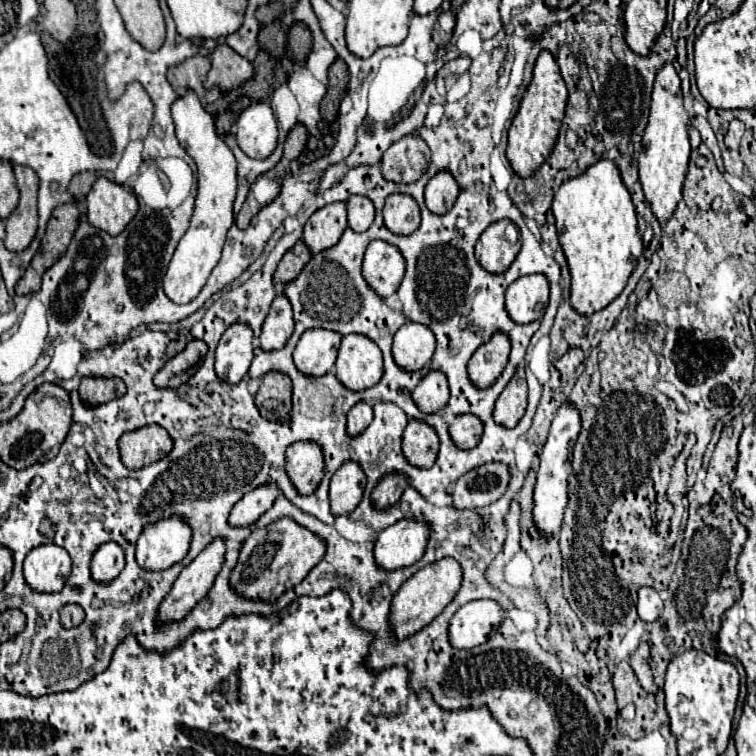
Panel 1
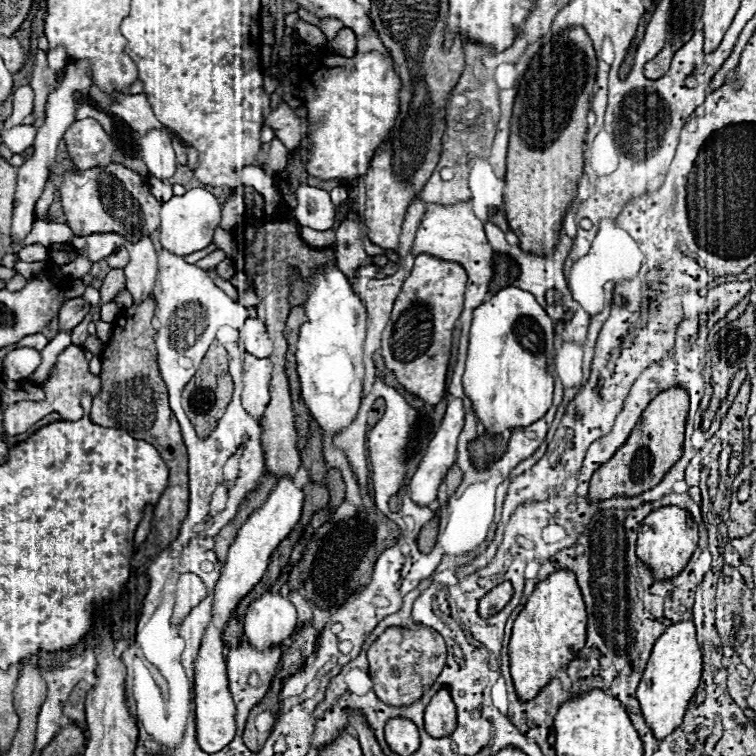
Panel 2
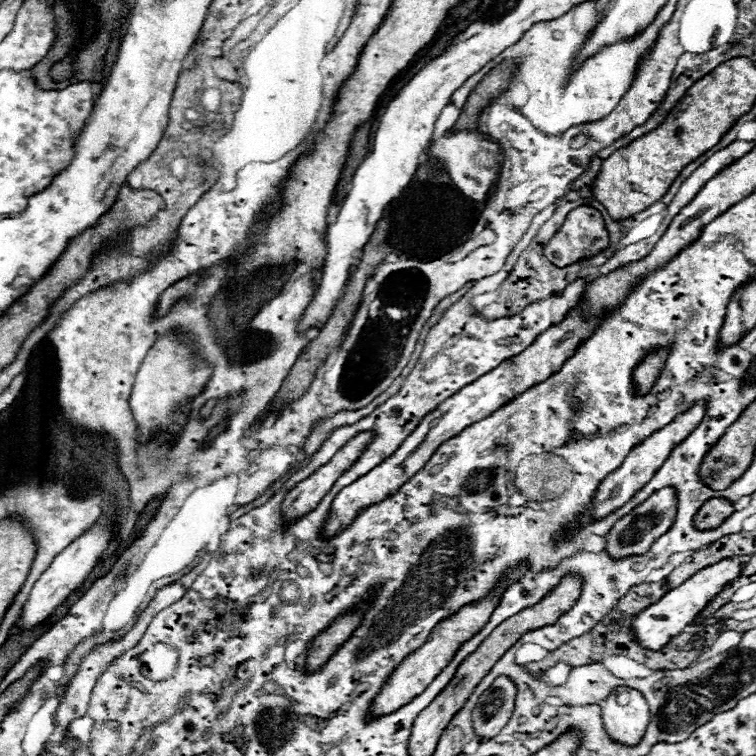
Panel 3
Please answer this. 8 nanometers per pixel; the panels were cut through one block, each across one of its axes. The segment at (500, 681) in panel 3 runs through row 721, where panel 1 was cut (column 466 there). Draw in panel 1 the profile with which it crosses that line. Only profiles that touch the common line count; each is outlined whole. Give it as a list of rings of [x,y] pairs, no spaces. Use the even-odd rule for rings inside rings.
[[[484,464],[478,466],[454,482],[452,506],[456,510],[484,508],[496,502],[508,486],[510,474],[504,464]]]

